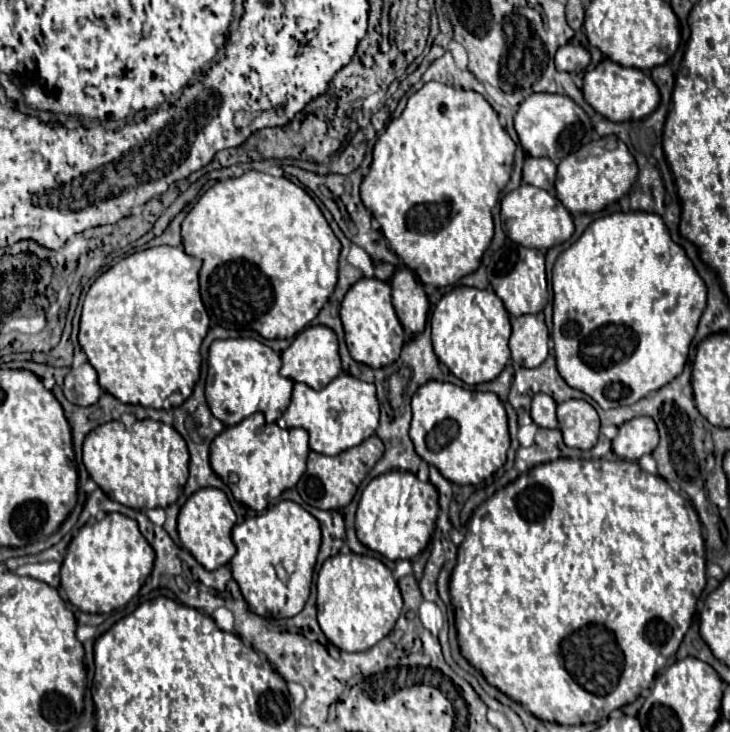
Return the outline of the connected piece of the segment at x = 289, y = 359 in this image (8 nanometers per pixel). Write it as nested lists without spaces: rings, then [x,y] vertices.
[[[311,325],[307,329],[303,329],[293,339],[293,343],[281,353],[281,359],[283,359],[283,367],[281,367],[283,377],[301,381],[313,389],[323,389],[331,379],[335,379],[341,373],[337,335],[333,329],[329,329],[325,325]]]

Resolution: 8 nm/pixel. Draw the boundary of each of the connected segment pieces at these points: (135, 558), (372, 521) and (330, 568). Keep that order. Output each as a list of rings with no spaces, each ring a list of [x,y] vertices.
[[[107,513],[93,525],[83,525],[67,547],[61,565],[61,589],[71,605],[85,613],[109,613],[127,605],[149,577],[155,551],[141,535],[137,521],[121,513]]]
[[[387,471],[375,477],[365,487],[359,499],[355,515],[355,529],[359,541],[371,551],[377,551],[391,561],[413,559],[427,547],[431,539],[439,513],[437,499],[439,499],[437,489],[429,481],[427,483],[419,481],[409,471]]]
[[[353,551],[329,557],[317,575],[317,619],[325,637],[341,651],[367,651],[393,629],[403,599],[391,569],[375,557]]]

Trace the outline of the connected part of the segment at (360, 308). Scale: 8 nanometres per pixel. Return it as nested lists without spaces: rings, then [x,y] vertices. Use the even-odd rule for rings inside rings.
[[[363,277],[347,291],[341,303],[341,321],[345,325],[345,341],[351,357],[373,369],[393,363],[399,357],[403,343],[407,341],[403,325],[397,319],[391,303],[391,285],[375,277]]]

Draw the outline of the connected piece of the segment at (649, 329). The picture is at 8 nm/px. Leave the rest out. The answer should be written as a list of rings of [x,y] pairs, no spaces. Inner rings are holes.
[[[629,211],[629,213],[613,213],[613,215],[605,215],[605,217],[595,219],[585,229],[585,233],[569,249],[565,249],[557,257],[555,267],[553,267],[551,285],[553,285],[553,333],[551,333],[551,337],[553,337],[553,343],[555,343],[557,369],[561,371],[561,377],[565,379],[565,383],[569,383],[569,387],[587,393],[593,401],[599,403],[599,407],[613,409],[613,407],[633,405],[641,397],[645,397],[645,395],[661,389],[669,381],[673,381],[683,371],[691,339],[697,331],[697,323],[701,319],[701,313],[705,311],[705,305],[707,305],[707,287],[705,287],[703,279],[699,277],[699,273],[695,271],[691,259],[685,255],[685,249],[671,239],[665,221],[657,213]]]

